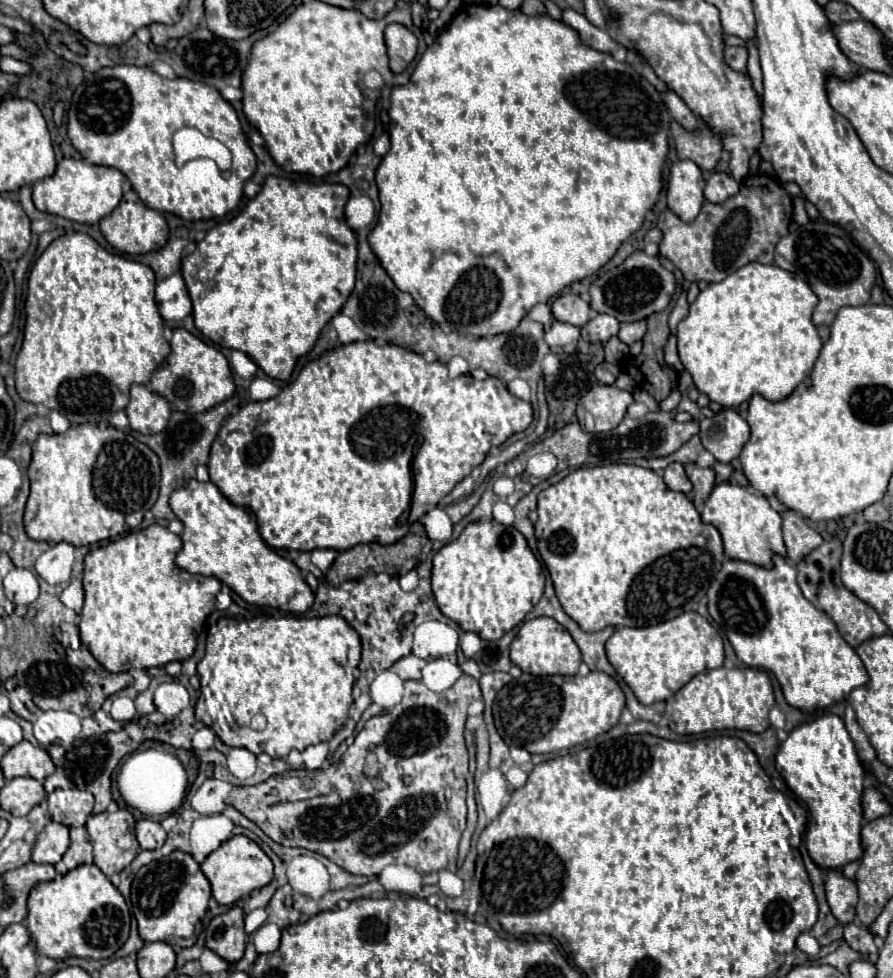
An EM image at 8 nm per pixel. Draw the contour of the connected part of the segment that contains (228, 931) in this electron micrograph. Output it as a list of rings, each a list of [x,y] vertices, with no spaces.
[[[234,906],[226,914],[212,918],[206,928],[206,946],[226,962],[238,962],[244,956],[246,946],[244,910]]]

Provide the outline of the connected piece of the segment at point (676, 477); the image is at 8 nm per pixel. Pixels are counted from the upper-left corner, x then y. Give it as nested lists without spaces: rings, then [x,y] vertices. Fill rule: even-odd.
[[[674,462],[670,464],[666,470],[664,470],[664,480],[668,484],[670,490],[676,490],[676,492],[684,492],[684,494],[690,494],[692,492],[692,484],[684,472],[684,466]]]

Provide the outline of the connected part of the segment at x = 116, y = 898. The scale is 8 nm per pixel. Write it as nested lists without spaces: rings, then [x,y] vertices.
[[[82,864],[70,870],[64,876],[56,876],[50,882],[42,882],[32,888],[28,896],[28,932],[40,956],[48,956],[54,960],[64,960],[70,956],[76,958],[94,958],[106,960],[110,958],[128,938],[130,932],[130,910],[120,894],[120,890],[100,872],[94,864]]]

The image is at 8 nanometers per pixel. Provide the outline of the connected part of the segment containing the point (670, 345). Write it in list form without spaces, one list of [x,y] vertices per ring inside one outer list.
[[[670,335],[667,344],[665,346],[664,352],[665,363],[678,368],[680,365],[680,360],[677,351],[677,337],[675,335]]]

